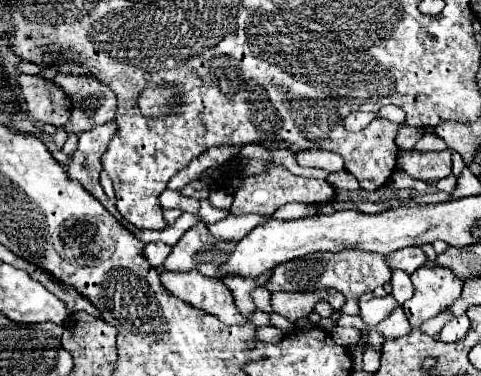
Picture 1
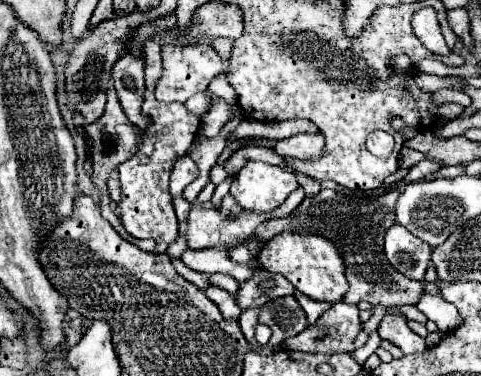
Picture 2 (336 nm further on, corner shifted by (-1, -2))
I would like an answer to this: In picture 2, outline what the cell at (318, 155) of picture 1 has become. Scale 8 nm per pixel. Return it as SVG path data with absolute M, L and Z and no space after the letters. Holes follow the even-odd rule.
M321 133L297 135L291 139L277 141L277 145L275 145L275 151L283 159L291 159L291 161L319 159L319 157L323 157L323 149L325 149L325 141L323 141Z

